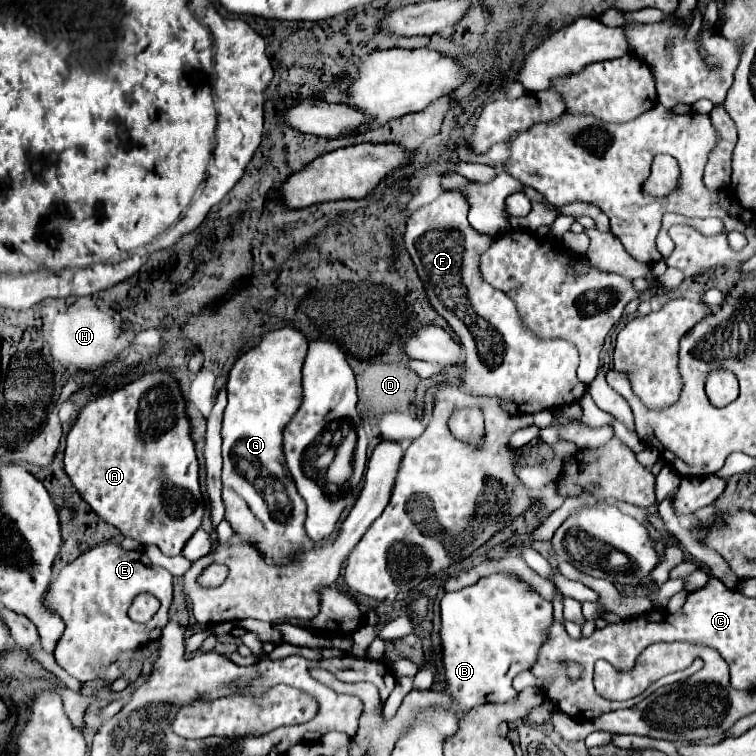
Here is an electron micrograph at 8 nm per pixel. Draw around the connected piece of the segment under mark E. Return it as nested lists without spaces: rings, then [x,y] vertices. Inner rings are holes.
[[[98,544],[54,576],[46,602],[66,624],[54,648],[56,664],[80,682],[88,682],[96,678],[96,662],[108,666],[120,650],[142,648],[160,638],[172,602],[172,578],[168,570],[152,566],[140,550],[122,550],[118,544]],[[140,592],[150,592],[160,600],[160,610],[146,624],[136,624],[126,614],[132,598]]]

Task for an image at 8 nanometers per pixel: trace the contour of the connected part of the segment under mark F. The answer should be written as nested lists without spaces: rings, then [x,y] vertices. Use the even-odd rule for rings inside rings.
[[[444,190],[438,200],[418,208],[408,216],[404,232],[404,246],[418,270],[418,276],[428,294],[428,302],[448,322],[448,326],[458,336],[458,342],[466,350],[462,374],[464,390],[472,396],[498,398],[502,406],[514,406],[514,410],[518,412],[524,410],[524,404],[532,404],[532,412],[540,412],[552,406],[578,402],[586,390],[586,386],[576,378],[578,350],[566,340],[538,340],[518,318],[514,302],[504,292],[482,282],[478,258],[494,242],[494,236],[478,234],[476,230],[472,230],[466,220],[468,210],[470,204],[460,190]]]

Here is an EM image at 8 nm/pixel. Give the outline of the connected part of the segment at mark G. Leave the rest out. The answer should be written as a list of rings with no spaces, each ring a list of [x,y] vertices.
[[[284,326],[282,330],[270,330],[264,334],[260,344],[244,352],[232,366],[228,376],[228,406],[224,410],[222,420],[222,456],[224,456],[224,472],[222,472],[222,500],[226,504],[226,520],[238,534],[252,534],[250,542],[254,542],[260,552],[266,556],[266,562],[286,562],[298,548],[312,548],[312,540],[306,536],[304,518],[306,504],[296,492],[296,486],[284,466],[282,454],[282,430],[296,414],[302,398],[300,388],[300,370],[306,356],[308,340],[294,326]]]

